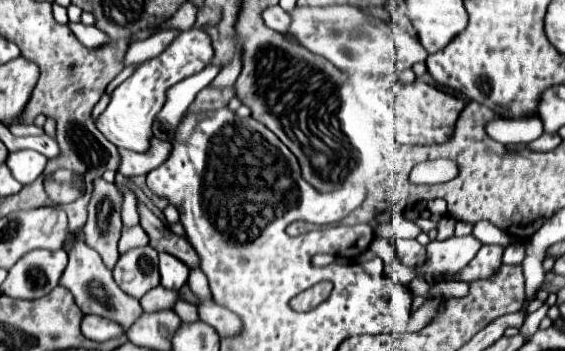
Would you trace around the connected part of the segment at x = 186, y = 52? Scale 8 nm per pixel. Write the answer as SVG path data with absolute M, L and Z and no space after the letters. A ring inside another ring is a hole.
M197 27L183 31L159 57L141 63L139 69L135 69L135 73L113 91L107 109L95 122L96 127L118 148L138 153L147 151L153 137L153 123L165 103L165 91L181 79L203 71L211 63L211 57L211 39L205 31Z

